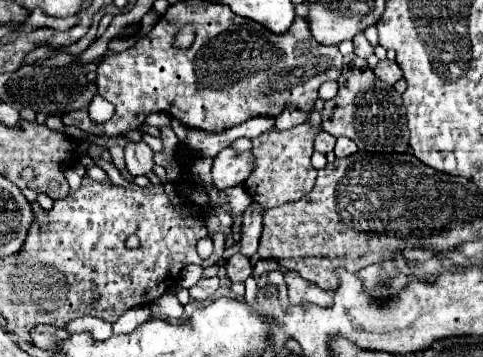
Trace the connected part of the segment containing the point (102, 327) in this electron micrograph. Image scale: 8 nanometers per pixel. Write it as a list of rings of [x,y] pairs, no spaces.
[[[96,316],[76,318],[76,320],[68,322],[64,328],[66,328],[68,332],[84,332],[84,330],[88,330],[88,332],[92,332],[92,336],[94,336],[96,340],[106,340],[106,338],[110,338],[110,334],[112,334],[112,324],[110,324],[110,322],[102,322],[102,320],[96,318]]]

